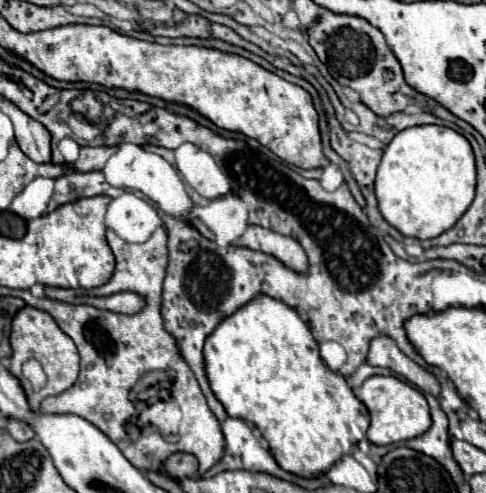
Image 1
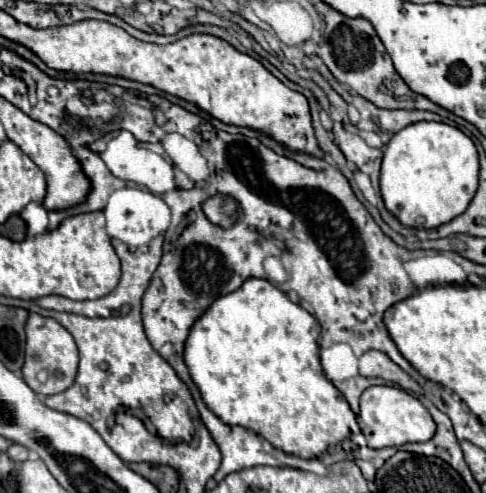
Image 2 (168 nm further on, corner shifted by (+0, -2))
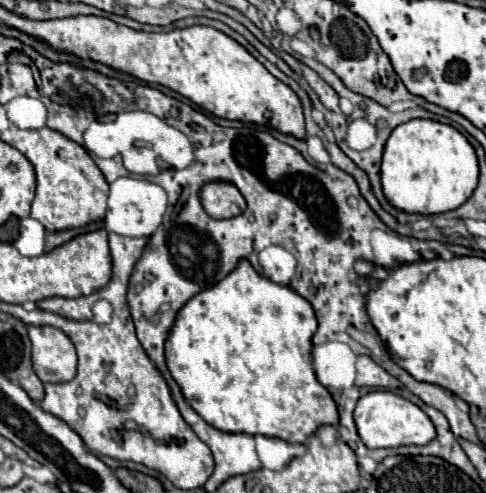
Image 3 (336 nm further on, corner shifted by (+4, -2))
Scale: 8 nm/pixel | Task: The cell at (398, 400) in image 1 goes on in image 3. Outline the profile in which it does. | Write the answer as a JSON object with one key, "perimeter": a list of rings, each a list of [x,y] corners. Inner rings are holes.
{"perimeter":[[[372,391],[360,397],[354,409],[354,423],[360,439],[368,449],[378,447],[400,447],[400,445],[428,445],[436,437],[434,423],[430,417],[414,403],[390,391]]]}

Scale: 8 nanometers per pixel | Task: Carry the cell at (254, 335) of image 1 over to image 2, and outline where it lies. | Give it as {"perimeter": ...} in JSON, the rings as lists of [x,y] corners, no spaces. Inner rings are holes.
{"perimeter":[[[248,279],[240,291],[234,291],[232,295],[226,295],[226,297],[220,297],[216,299],[216,303],[212,303],[212,307],[194,323],[190,335],[188,335],[188,341],[186,341],[186,351],[184,351],[184,361],[190,369],[190,375],[194,379],[194,383],[198,385],[200,393],[202,393],[202,399],[204,403],[208,405],[208,409],[218,415],[224,423],[228,425],[240,425],[240,427],[246,427],[246,429],[252,429],[256,431],[260,437],[264,437],[272,447],[276,449],[282,449],[284,453],[288,455],[294,455],[294,457],[300,457],[300,459],[314,459],[314,457],[320,457],[324,455],[330,447],[342,443],[344,439],[348,439],[354,431],[358,433],[358,421],[356,421],[356,415],[354,411],[350,409],[346,397],[328,381],[328,377],[324,375],[322,367],[320,367],[320,347],[316,343],[320,335],[320,327],[316,323],[316,319],[304,311],[300,305],[292,303],[286,293],[282,293],[278,287],[274,287],[270,281],[264,281],[264,279]]]}

